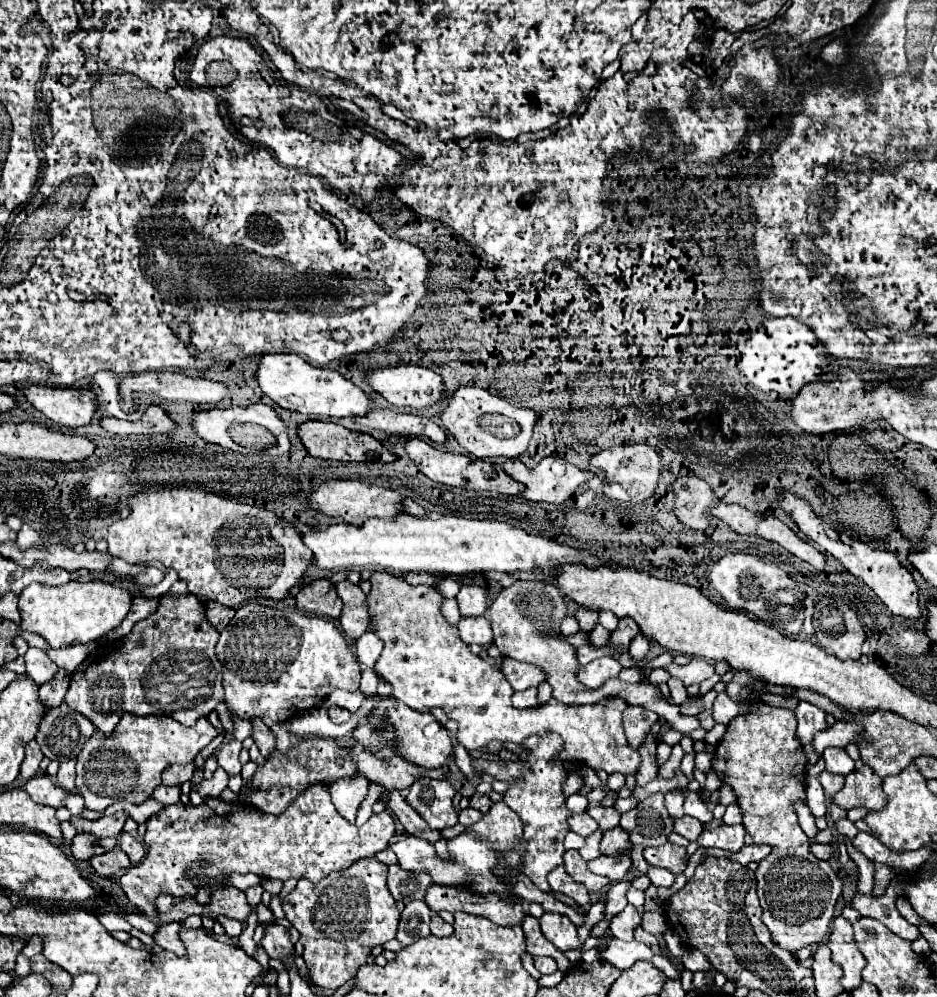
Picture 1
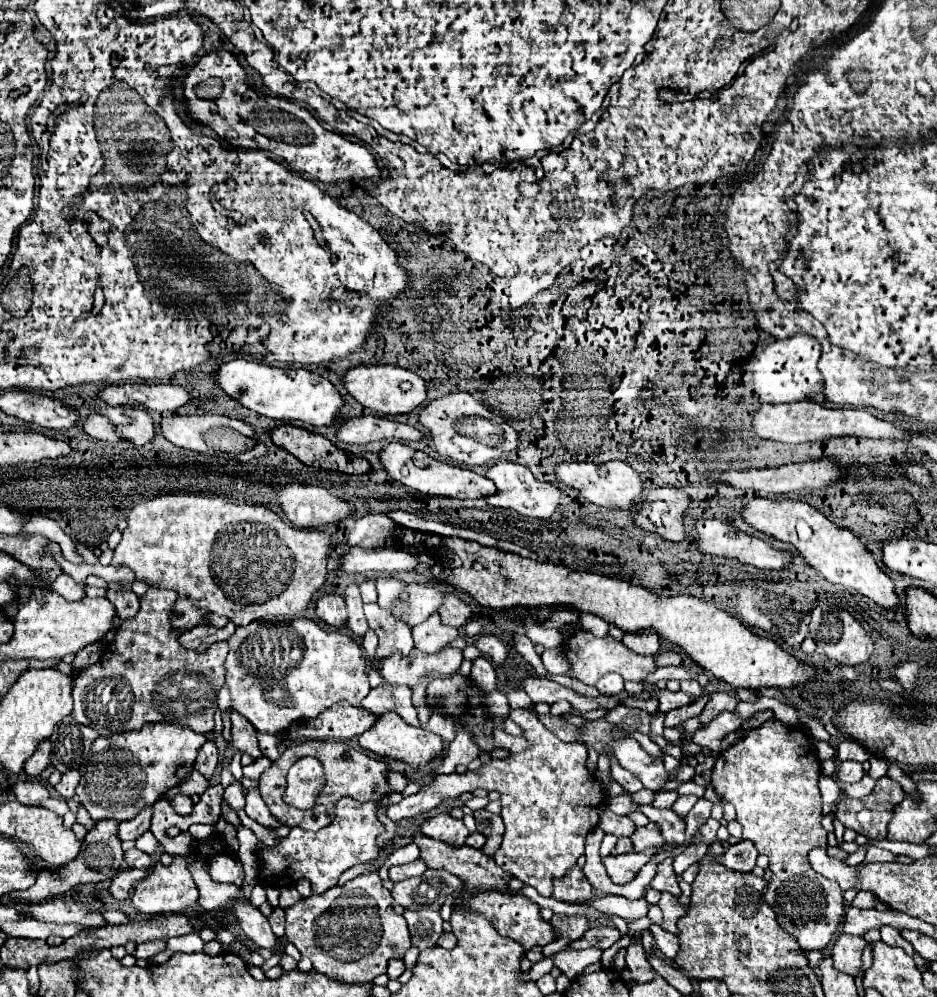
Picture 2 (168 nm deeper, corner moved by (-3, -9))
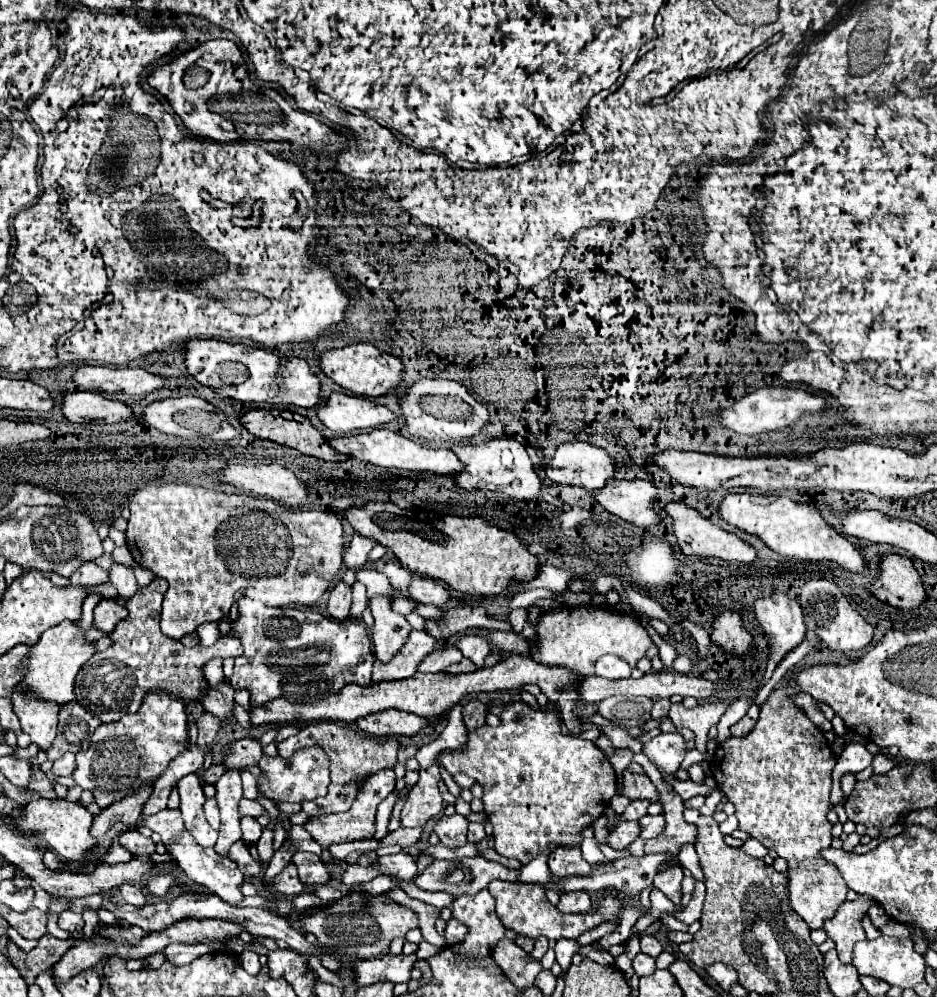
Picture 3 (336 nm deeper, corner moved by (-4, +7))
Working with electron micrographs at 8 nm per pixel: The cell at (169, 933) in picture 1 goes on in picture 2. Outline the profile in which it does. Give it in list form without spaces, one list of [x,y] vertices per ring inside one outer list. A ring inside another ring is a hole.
[[[151,940],[151,942],[143,942],[143,944],[137,944],[137,950],[135,950],[135,956],[137,958],[153,958],[155,954],[163,952],[165,950],[165,940]]]

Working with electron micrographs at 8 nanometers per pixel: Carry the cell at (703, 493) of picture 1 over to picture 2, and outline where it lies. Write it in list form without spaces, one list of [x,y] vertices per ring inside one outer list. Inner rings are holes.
[[[655,488],[645,494],[641,510],[635,512],[635,524],[659,532],[665,540],[685,540],[685,512],[691,498],[679,488]]]

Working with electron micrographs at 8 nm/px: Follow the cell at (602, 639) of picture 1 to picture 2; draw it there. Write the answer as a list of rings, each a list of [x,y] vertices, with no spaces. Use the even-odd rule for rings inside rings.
[[[587,630],[575,632],[573,638],[569,638],[563,646],[563,652],[567,656],[567,660],[573,666],[573,676],[585,684],[595,684],[603,674],[607,672],[617,672],[621,674],[625,680],[633,680],[633,682],[643,682],[649,674],[653,674],[657,670],[655,666],[655,658],[651,656],[641,656],[635,654],[633,650],[629,650],[623,642],[615,640],[613,636],[605,636],[605,638],[597,638]]]

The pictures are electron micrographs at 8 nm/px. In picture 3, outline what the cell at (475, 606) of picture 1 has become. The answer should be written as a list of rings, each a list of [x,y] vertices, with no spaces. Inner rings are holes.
[[[412,574],[410,580],[410,596],[416,602],[422,604],[434,604],[434,606],[444,606],[448,602],[448,590],[434,578]]]

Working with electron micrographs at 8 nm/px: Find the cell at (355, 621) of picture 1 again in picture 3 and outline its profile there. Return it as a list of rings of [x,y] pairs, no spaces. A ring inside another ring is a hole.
[[[356,582],[356,584],[352,586],[352,590],[354,590],[354,592],[352,592],[352,612],[350,612],[350,616],[356,618],[356,620],[360,620],[364,608],[368,606],[368,604],[366,604],[366,588],[364,588],[364,584]]]

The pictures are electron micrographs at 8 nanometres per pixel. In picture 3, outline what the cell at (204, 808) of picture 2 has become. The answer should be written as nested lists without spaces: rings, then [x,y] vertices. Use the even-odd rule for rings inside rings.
[[[242,738],[234,744],[230,744],[230,748],[232,748],[232,754],[224,758],[224,766],[230,766],[230,768],[242,768],[242,766],[258,764],[258,760],[264,754],[258,738]]]

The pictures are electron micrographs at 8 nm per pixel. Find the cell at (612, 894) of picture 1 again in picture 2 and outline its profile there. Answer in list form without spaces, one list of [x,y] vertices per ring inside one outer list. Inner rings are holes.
[[[591,946],[591,948],[585,948],[585,950],[573,950],[573,948],[567,948],[567,950],[561,950],[553,956],[555,960],[555,966],[563,970],[563,974],[569,978],[569,980],[575,980],[577,976],[583,974],[583,968],[593,964],[593,962],[599,962],[601,958],[601,948],[599,946]]]

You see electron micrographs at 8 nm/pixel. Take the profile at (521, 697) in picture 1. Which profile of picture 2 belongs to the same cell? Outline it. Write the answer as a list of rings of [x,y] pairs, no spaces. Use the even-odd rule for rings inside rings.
[[[515,708],[509,718],[525,730],[525,738],[531,744],[523,754],[511,754],[507,760],[491,760],[465,774],[437,776],[431,786],[403,798],[399,804],[383,806],[379,802],[377,812],[385,812],[387,818],[397,822],[439,806],[443,798],[455,798],[475,788],[497,790],[501,794],[505,834],[493,860],[511,876],[533,886],[541,896],[551,896],[553,880],[563,878],[577,864],[577,858],[583,854],[585,834],[597,826],[597,814],[605,806],[603,786],[585,768],[587,748],[581,742],[567,744],[559,740],[545,728],[533,708]]]

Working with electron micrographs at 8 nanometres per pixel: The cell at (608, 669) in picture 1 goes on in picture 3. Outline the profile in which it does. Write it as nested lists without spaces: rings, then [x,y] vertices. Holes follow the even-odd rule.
[[[602,656],[596,662],[596,676],[602,678],[628,678],[630,672],[632,672],[630,664],[626,664],[618,656]]]

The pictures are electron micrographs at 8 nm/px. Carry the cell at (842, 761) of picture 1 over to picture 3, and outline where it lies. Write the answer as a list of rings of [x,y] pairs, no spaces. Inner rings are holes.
[[[850,742],[842,750],[842,754],[840,754],[838,762],[836,762],[834,778],[842,778],[842,774],[846,774],[846,772],[852,772],[852,774],[862,772],[864,768],[868,768],[872,764],[872,758],[874,758],[874,754],[870,754],[864,744]]]

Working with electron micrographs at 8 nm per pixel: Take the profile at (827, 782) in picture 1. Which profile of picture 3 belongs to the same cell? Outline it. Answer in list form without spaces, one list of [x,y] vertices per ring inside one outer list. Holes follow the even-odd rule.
[[[876,754],[876,756],[874,756],[872,768],[874,768],[876,774],[886,774],[886,772],[892,770],[894,766],[898,766],[898,764],[896,764],[892,758],[888,758],[888,756],[884,756],[884,754]]]

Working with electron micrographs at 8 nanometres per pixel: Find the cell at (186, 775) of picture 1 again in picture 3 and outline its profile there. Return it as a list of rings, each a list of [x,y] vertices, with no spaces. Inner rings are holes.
[[[214,764],[212,768],[208,768],[208,770],[198,770],[196,774],[198,774],[206,784],[216,784],[224,772],[226,772],[226,768],[224,768],[222,764]]]

